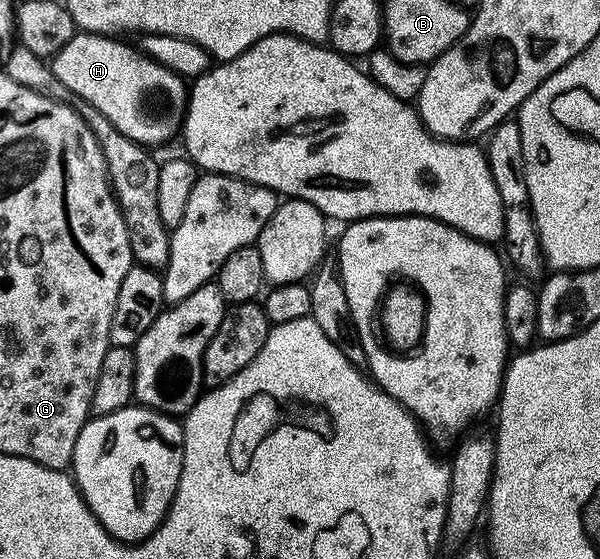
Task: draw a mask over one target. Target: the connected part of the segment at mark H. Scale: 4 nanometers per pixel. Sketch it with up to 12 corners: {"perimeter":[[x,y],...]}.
{"perimeter":[[78,31],[55,78],[119,134],[180,133],[187,84],[124,39]]}

